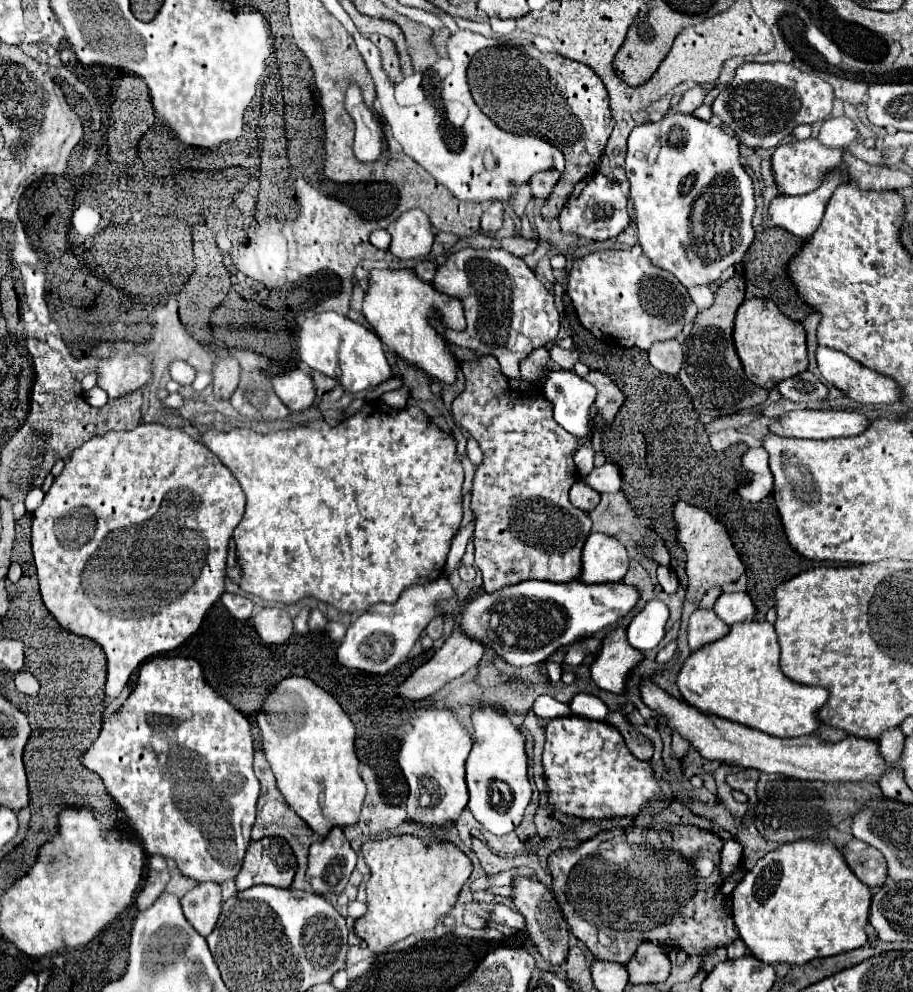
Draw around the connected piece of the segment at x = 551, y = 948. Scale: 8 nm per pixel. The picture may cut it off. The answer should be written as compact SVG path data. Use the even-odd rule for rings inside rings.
M516 878L514 880L514 896L512 896L516 910L524 916L526 920L526 934L530 936L536 952L550 964L550 966L560 966L566 962L568 952L570 952L570 936L568 936L568 926L566 920L552 896L552 892L540 884L536 878Z

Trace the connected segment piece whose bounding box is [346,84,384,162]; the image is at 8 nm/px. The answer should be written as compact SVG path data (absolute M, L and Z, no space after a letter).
M352 84L346 92L346 110L356 122L356 138L354 138L354 154L362 162L372 162L380 156L384 148L384 132L378 118L366 108L362 102L360 88Z

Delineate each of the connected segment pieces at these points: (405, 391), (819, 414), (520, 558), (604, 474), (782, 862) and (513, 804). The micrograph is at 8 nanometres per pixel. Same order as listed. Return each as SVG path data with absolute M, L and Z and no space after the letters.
M403 385L397 390L393 390L383 394L380 397L380 400L392 408L402 409L406 407L410 392L411 389L406 385Z
M794 410L774 418L768 432L784 438L828 440L856 436L866 430L866 424L868 420L852 410Z
M546 348L534 350L530 358L522 360L522 378L518 382L500 374L500 366L494 356L484 356L480 362L464 360L460 366L466 378L466 388L454 400L452 414L454 420L480 444L484 452L484 462L482 466L478 466L474 476L472 510L478 518L474 530L476 566L482 570L484 590L490 594L506 586L520 584L524 580L570 582L582 572L582 544L590 534L592 520L586 512L570 504L568 490L578 480L572 456L580 446L588 444L588 440L578 440L562 426L558 426L552 418L550 402L546 402L544 396L538 392L538 384L548 372L548 368L544 368L548 360L550 354Z
M606 462L600 468L594 468L584 482L592 488L596 488L596 492L604 494L604 492L620 492L622 490L622 466L614 464L614 462Z
M828 838L796 840L768 852L750 872L746 872L742 882L732 890L732 896L738 936L750 948L750 952L766 964L804 964L812 958L836 956L866 944L864 926L868 922L872 892L858 880L858 876L846 864L844 854Z
M472 702L466 706L474 728L474 746L466 760L466 784L470 792L468 810L492 834L504 836L512 832L530 802L532 788L528 782L528 758L524 750L524 734L506 716L504 708L494 702Z

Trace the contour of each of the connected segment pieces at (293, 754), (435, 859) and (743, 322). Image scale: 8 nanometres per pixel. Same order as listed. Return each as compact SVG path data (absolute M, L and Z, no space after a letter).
M300 676L284 678L270 692L262 710L258 712L258 726L262 732L262 750L276 776L278 790L286 798L288 806L316 834L326 836L330 828L348 826L358 820L366 796L366 784L358 774L356 752L346 752L346 712L330 692L314 684L310 678L300 678Z
M396 836L396 838L384 838L384 840L372 840L362 846L362 856L370 868L370 880L366 884L366 896L368 896L368 912L364 918L360 918L354 926L356 934L368 944L368 948L378 954L384 952L388 946L392 946L398 940L404 940L412 934L426 932L436 926L436 922L450 912L454 906L464 882L468 880L472 872L472 862L464 852L460 852L452 844L432 846L426 848L422 840L414 836Z
M744 300L736 314L734 344L746 376L760 388L772 390L786 378L792 378L808 368L806 332L798 322L784 316L772 300Z

